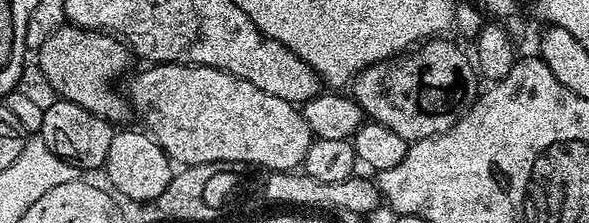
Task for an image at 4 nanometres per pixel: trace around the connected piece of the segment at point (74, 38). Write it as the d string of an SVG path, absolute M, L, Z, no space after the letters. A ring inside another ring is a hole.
M64 24L56 28L37 51L39 70L64 102L81 104L95 116L118 124L129 114L129 102L115 91L114 82L127 70L133 59L126 42L105 30L85 30L81 26Z

